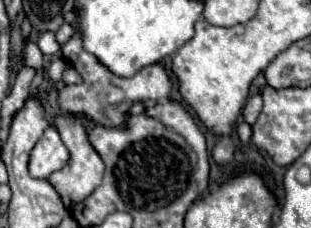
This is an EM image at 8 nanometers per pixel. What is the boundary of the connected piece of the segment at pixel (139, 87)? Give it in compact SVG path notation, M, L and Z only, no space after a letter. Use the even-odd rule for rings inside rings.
M77 33L71 37L63 47L61 47L63 57L67 59L69 65L73 65L79 75L83 77L81 85L67 85L63 91L59 91L59 109L61 111L71 111L71 113L83 113L87 119L93 119L101 125L123 125L125 119L129 117L129 107L135 101L145 101L145 99L169 99L171 95L171 79L163 67L163 63L153 63L137 71L133 77L119 77L111 73L93 53L83 49L83 37Z

